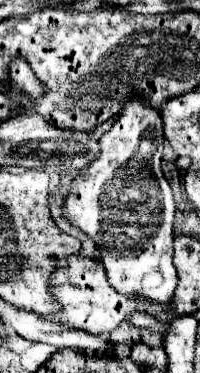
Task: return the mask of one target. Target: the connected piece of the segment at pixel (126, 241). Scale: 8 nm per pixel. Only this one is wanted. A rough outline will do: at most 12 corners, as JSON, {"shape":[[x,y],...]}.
{"shape":[[132,90],[62,212],[120,294],[168,304],[160,112]]}

